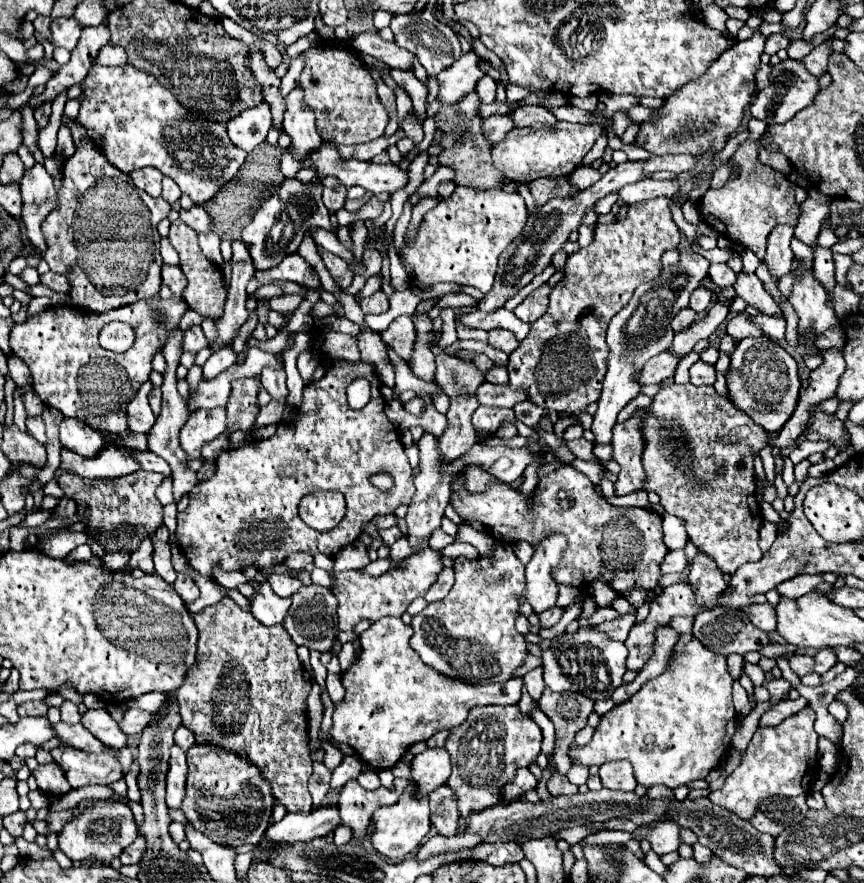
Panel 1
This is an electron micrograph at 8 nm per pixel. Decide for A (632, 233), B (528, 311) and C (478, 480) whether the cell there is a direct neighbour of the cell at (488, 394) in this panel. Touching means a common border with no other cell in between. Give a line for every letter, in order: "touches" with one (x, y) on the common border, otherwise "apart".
A: touches (519, 387)
B: apart
C: apart

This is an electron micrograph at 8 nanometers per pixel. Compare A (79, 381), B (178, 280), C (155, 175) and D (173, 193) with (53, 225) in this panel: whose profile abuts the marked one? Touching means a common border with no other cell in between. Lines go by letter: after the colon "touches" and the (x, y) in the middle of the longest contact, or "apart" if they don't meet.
A: touches (124, 305)
B: touches (161, 274)
C: touches (141, 188)
D: touches (167, 201)

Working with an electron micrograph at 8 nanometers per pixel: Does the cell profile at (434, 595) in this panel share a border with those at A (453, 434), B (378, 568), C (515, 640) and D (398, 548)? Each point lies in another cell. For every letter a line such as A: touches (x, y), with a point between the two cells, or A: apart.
A: apart
B: apart
C: touches (449, 590)
D: apart

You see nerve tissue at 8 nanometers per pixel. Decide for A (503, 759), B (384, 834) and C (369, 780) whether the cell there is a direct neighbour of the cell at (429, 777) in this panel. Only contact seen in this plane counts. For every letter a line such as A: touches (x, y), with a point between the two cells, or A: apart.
A: touches (450, 764)
B: touches (416, 792)
C: apart

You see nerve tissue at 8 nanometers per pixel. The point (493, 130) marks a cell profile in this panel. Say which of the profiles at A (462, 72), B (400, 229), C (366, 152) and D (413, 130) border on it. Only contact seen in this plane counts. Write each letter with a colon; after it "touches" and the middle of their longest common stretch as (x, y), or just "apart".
A: apart
B: apart
C: apart
D: apart

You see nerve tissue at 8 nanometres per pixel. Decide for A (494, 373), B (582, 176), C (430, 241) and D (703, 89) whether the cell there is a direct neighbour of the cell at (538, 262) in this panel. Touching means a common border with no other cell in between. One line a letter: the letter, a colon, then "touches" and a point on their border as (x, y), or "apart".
A: apart
B: touches (594, 183)
C: touches (503, 251)
D: touches (676, 153)

